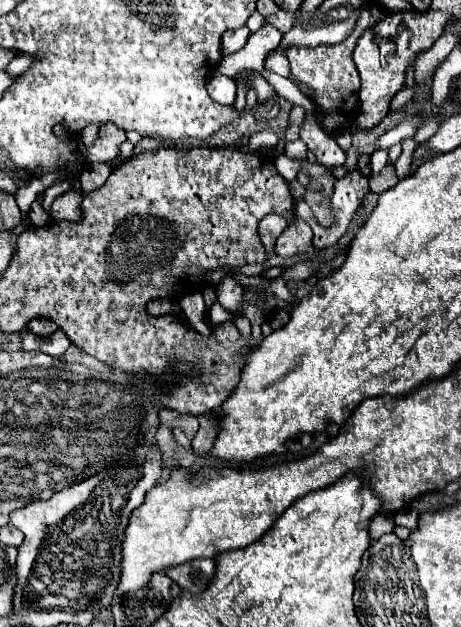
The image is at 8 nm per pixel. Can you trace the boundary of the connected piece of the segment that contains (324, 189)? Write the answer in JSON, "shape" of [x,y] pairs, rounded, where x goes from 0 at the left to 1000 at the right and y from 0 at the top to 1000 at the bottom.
{"shape":[[[651,258],[651,271],[659,271],[672,281],[672,293],[664,293],[664,309],[659,309],[659,322],[677,332],[685,351],[694,360],[720,360],[725,344],[716,338],[716,316],[720,316],[720,290],[725,281],[694,262],[677,262],[677,258]]]}

